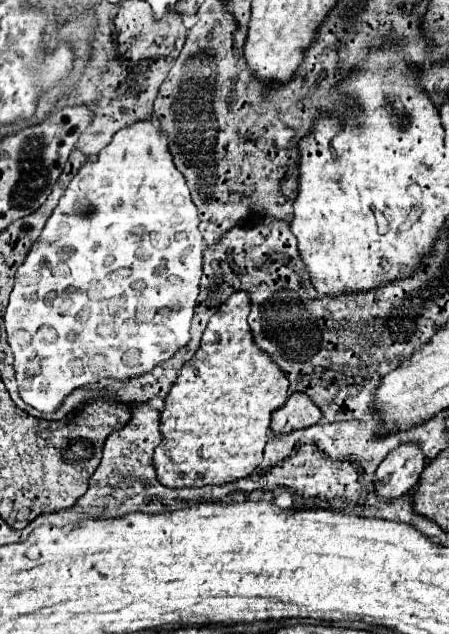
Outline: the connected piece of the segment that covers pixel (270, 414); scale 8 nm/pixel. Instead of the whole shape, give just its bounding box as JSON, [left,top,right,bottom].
[153,290,323,488]

